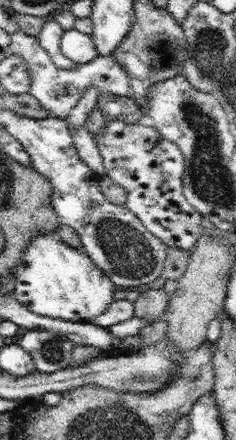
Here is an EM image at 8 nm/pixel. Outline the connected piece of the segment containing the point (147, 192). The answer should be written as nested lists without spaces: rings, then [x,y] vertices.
[[[108,120],[106,131],[100,136],[95,136],[95,140],[103,158],[105,175],[126,190],[124,205],[167,247],[177,247],[191,254],[197,240],[203,235],[203,216],[187,202],[183,194],[184,156],[181,149],[169,139],[161,138],[157,129],[148,122],[129,124],[122,120]]]

